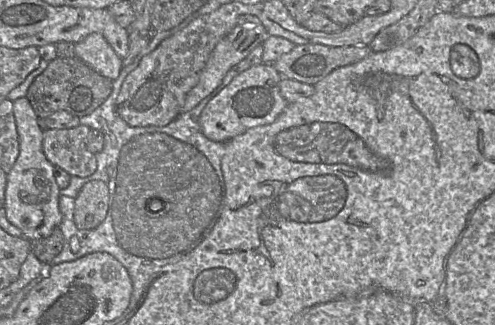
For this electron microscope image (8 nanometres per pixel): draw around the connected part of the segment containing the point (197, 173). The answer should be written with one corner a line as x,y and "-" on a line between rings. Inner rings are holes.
137,55
131,64
124,66
119,76
113,80
112,92
106,101
96,108
91,114
79,119
79,124
103,134
104,147
95,154
97,161
96,171
87,177
71,176
70,183
61,189
59,209
62,221
59,225
63,234
62,251
52,260
51,265
74,261
94,252
106,252
115,257
128,271
133,291
131,295
131,308
136,307
144,297
149,281
165,266
176,263
190,254
198,246
198,235
219,215
224,206
225,183
221,169
221,160
225,151
225,143
215,142
206,138
200,128
199,117
208,102
224,89
236,76
250,68
245,59
233,66
225,75
219,86
197,106
188,112
180,113
169,124
164,126
131,127
122,120
115,111
115,101
127,75
133,71
142,60
-
113,166
116,170
115,195
112,198
109,189
109,210
104,221
94,229
80,230
74,223
75,198
81,187
91,180
101,180
108,183
110,177
106,167
-
154,203
156,208
163,208
163,215
155,217
151,213

